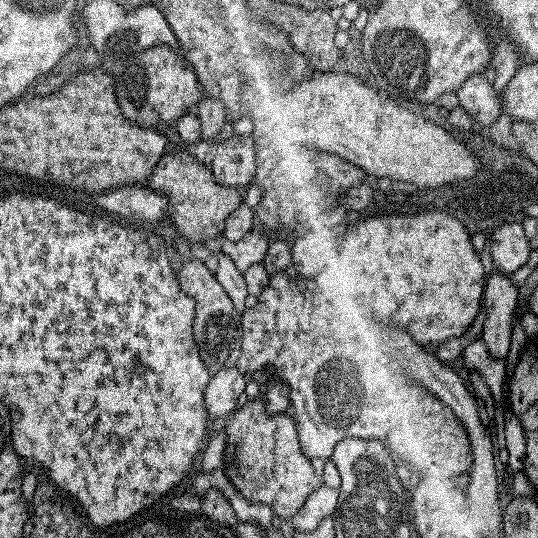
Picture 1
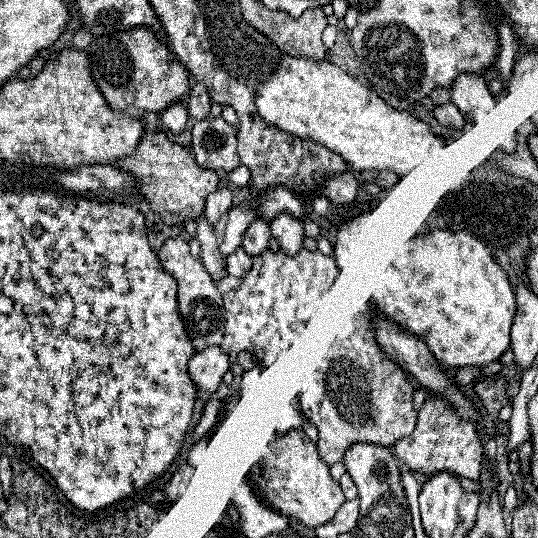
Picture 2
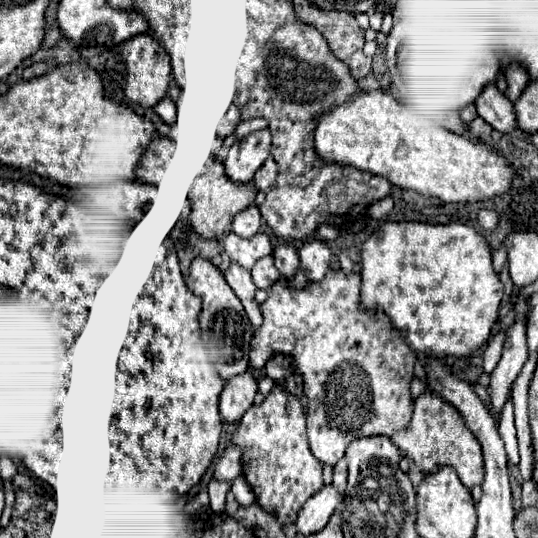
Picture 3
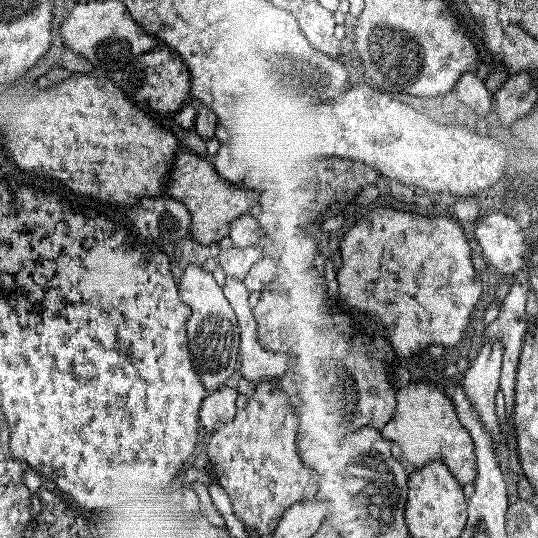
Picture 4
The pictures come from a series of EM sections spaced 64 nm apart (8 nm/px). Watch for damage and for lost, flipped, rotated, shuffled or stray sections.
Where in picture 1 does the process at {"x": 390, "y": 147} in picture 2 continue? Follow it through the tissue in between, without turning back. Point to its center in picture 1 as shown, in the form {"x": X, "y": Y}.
{"x": 334, "y": 111}

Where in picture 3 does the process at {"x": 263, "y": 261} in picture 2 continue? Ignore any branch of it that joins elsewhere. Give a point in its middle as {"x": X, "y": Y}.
{"x": 357, "y": 372}

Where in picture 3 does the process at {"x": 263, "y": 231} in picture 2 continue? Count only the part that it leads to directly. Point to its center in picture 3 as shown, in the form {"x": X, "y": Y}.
{"x": 286, "y": 257}

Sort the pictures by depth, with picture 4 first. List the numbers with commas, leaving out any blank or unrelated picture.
4, 3, 1, 2

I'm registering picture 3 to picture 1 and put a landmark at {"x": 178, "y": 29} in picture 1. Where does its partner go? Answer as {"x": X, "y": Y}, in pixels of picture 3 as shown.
{"x": 154, "y": 18}

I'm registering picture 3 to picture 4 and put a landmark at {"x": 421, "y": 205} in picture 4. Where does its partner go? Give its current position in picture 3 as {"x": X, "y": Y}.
{"x": 440, "y": 217}

